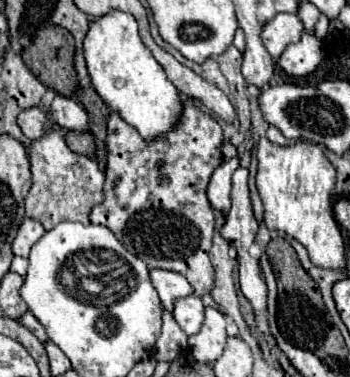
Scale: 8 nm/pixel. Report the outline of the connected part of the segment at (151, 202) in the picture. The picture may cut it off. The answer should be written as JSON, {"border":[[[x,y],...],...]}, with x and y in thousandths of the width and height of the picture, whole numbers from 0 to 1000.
{"border":[[[523,265],[523,281],[529,281],[529,292],[523,292],[523,313],[517,313],[511,334],[500,334],[500,345],[489,345],[489,355],[454,361],[454,366],[443,366],[431,377],[409,377],[397,350],[380,334],[363,334],[363,324],[351,324],[340,313],[340,302],[323,297],[311,308],[311,324],[306,324],[306,398],[311,398],[311,408],[306,408],[306,456],[300,456],[300,504],[294,504],[300,509],[300,531],[283,546],[271,546],[271,557],[260,557],[254,578],[260,578],[266,594],[306,599],[340,631],[340,642],[351,642],[351,653],[363,653],[363,663],[374,663],[374,674],[386,674],[391,684],[403,684],[420,700],[426,716],[460,711],[460,716],[511,721],[557,764],[563,785],[586,785],[614,759],[614,716],[609,716],[609,706],[597,695],[597,663],[603,663],[603,631],[609,631],[609,599],[614,599],[614,557],[609,557],[609,546],[603,546],[603,536],[591,525],[591,488],[597,488],[597,472],[614,456],[614,446],[637,430],[637,403],[631,403],[631,393],[637,393],[637,355],[631,355],[631,334],[620,329],[620,318],[609,308],[574,297],[540,265]]]}

